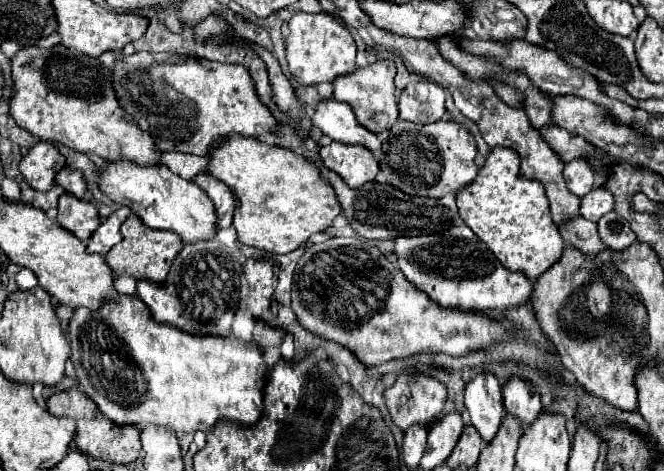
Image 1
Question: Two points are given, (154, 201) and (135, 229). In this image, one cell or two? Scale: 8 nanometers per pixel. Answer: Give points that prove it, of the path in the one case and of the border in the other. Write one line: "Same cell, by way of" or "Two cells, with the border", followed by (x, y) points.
Two cells, with the border (132, 214), (137, 215), (148, 227), (151, 227), (152, 229), (168, 230), (177, 233), (177, 236), (180, 236), (181, 240), (185, 244)

